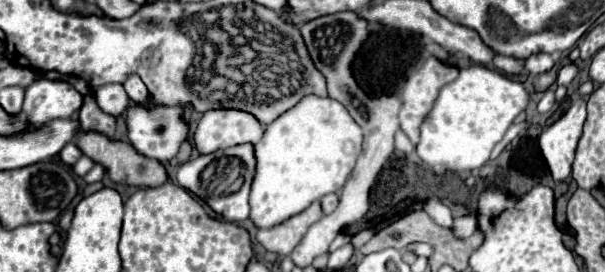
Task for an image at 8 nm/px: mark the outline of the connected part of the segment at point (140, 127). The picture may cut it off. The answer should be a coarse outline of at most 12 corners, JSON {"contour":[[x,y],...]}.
{"contour":[[127,107],[127,137],[171,161],[187,139],[185,107]]}

